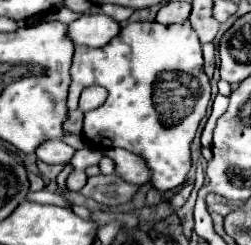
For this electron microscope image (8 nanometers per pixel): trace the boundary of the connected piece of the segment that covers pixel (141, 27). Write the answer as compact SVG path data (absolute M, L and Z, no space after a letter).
M157 21L145 23L129 23L121 29L121 33L111 39L103 47L83 47L79 45L73 55L71 65L71 87L67 97L67 107L77 109L77 101L83 89L91 85L101 85L107 89L107 101L85 113L83 119L83 137L89 147L109 149L121 147L127 149L141 159L147 161L151 171L149 185L157 191L171 191L187 179L191 169L191 143L195 139L195 131L205 117L209 99L211 99L211 85L203 73L203 55L201 55L201 41L195 37L191 23L185 21L181 25L161 25Z

